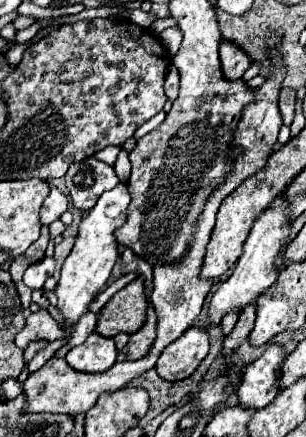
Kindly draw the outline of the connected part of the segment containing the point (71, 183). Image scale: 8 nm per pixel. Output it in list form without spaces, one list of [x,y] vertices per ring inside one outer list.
[[[94,156],[82,160],[80,164],[72,164],[72,168],[68,168],[64,178],[72,202],[80,210],[92,208],[102,192],[112,190],[120,182],[114,168],[110,164],[96,160]]]

